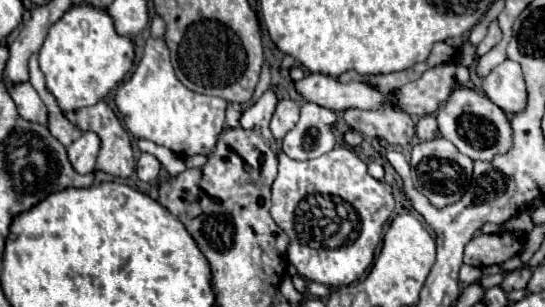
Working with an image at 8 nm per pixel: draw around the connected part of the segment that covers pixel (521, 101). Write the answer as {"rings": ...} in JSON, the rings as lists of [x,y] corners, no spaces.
{"rings":[[[504,60],[498,64],[482,82],[486,96],[500,106],[506,114],[522,112],[526,108],[526,86],[522,68],[514,60]]]}

